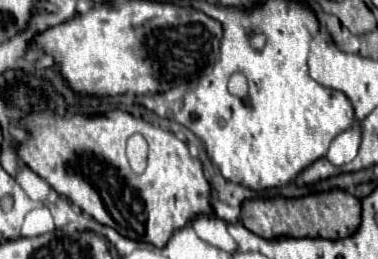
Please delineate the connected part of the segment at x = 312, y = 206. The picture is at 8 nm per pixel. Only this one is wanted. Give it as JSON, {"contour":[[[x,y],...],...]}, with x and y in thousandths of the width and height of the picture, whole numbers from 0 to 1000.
{"contour":[[[881,730],[870,745],[812,753],[796,768],[675,768],[643,792],[638,861],[696,923],[733,915],[849,915],[849,923],[913,923],[934,907],[955,846],[955,776],[918,737]]]}

